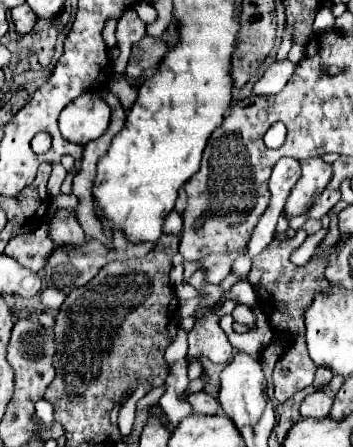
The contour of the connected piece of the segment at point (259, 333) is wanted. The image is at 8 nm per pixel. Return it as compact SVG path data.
M261 306L253 309L256 317L255 329L238 334L232 330L232 315L228 314L220 319L220 327L225 331L232 347L243 351L252 357L259 358L263 349L267 347L274 333L269 326L268 316Z

